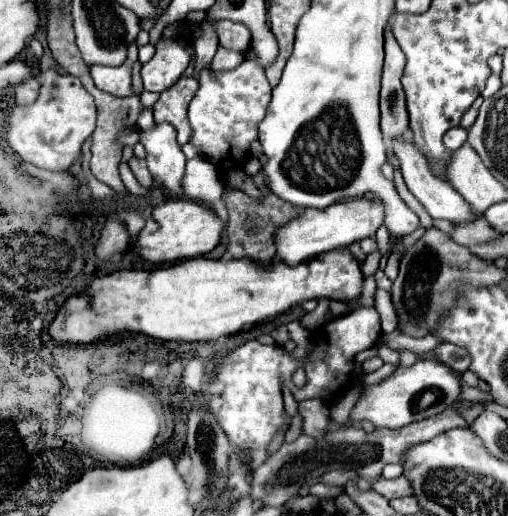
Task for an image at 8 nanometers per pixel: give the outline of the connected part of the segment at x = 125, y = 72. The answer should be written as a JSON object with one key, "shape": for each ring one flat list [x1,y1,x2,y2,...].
{"shape":[[132,44,128,48,128,58,124,60,124,64,110,68,110,66,90,66,90,76,94,80,94,84,104,90,110,92,114,96,132,96,132,84,130,84,130,70,134,66,134,62,138,60,138,46]]}

